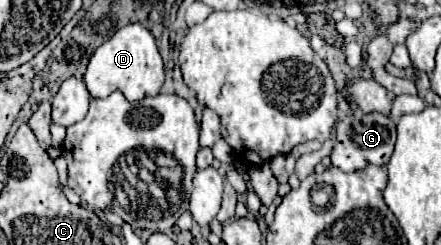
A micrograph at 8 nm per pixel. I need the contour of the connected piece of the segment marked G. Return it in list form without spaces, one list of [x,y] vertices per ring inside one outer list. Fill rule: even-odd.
[[[371,112],[363,116],[345,116],[335,126],[335,146],[331,152],[331,164],[343,172],[353,172],[365,168],[367,164],[387,164],[393,154],[395,144],[395,122],[381,112]]]

